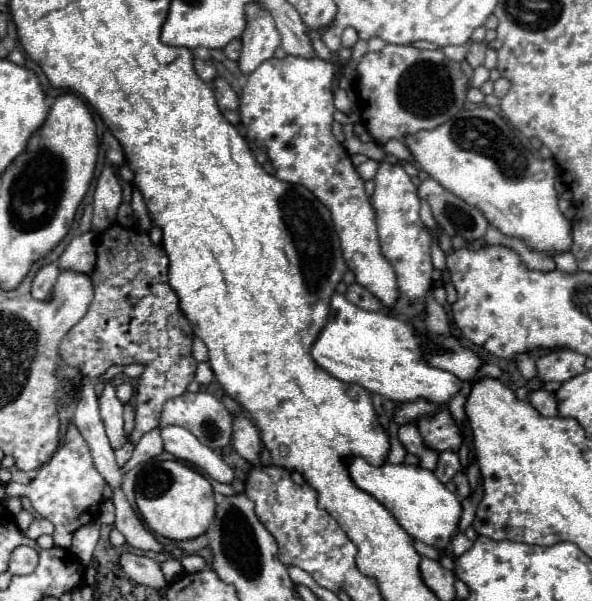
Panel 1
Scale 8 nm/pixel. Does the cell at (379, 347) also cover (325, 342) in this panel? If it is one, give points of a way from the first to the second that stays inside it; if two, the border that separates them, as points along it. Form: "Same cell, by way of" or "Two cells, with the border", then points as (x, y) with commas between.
Same cell, by way of (358, 328)

